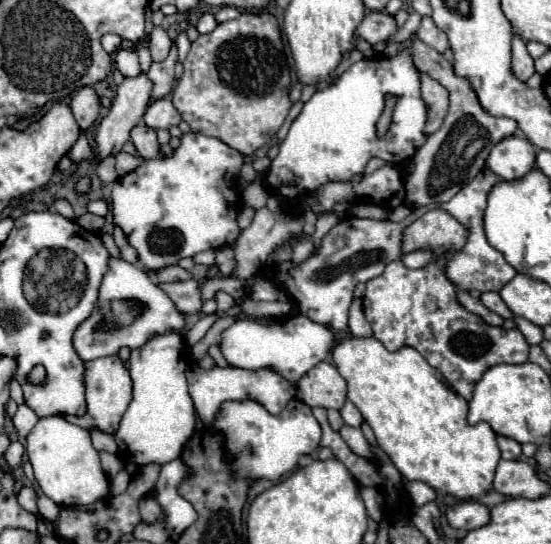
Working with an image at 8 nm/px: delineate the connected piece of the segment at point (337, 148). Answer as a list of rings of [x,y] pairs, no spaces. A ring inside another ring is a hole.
[[[407,50],[395,58],[363,58],[345,70],[333,86],[315,92],[311,100],[305,102],[265,174],[265,188],[285,198],[297,198],[305,192],[315,192],[327,182],[351,180],[363,172],[373,156],[391,164],[405,164],[425,142],[425,120],[427,106],[423,106],[419,94],[419,72],[411,70]],[[387,96],[395,96],[397,100],[391,126],[387,134],[379,138],[375,124],[385,108]]]

